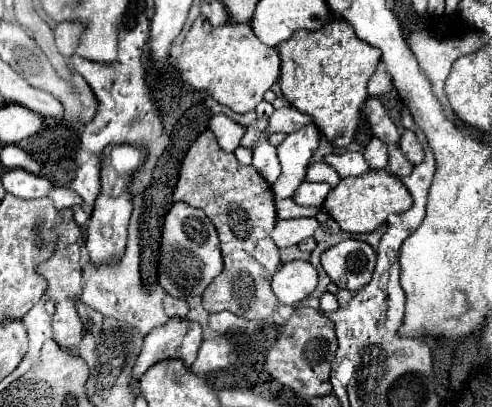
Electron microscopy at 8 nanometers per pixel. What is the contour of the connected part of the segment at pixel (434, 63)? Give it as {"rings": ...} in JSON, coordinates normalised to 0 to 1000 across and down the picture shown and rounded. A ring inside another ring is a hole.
{"rings":[[[837,76],[825,91],[837,130],[846,135],[858,174],[866,179],[866,189],[878,204],[878,219],[886,229],[886,238],[894,243],[898,263],[907,263],[911,243],[902,233],[902,199],[915,179],[919,155],[951,130],[967,125],[967,76],[955,76],[939,91],[923,91],[923,96],[886,96],[866,76]]]}

